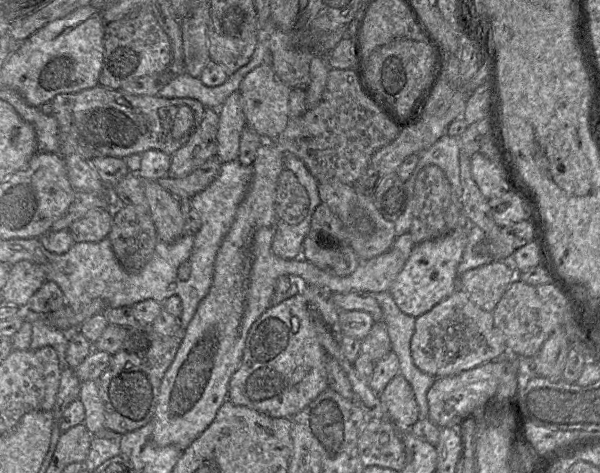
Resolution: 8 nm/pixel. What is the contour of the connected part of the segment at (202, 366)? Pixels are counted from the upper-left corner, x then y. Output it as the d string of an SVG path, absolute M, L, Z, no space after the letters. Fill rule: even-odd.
M263 141L256 151L252 163L253 177L244 199L237 208L234 222L217 252L210 290L198 304L192 320L185 328L185 335L177 354L162 379L152 419L152 439L157 446L175 446L184 451L212 423L218 409L228 399L229 382L241 364L245 342L251 326L273 304L273 296L279 277L298 276L304 282L319 286L330 293L358 291L375 294L389 291L407 260L401 251L391 247L379 256L360 262L350 275L340 277L331 275L302 258L287 260L275 255L272 251L272 241L278 223L275 212L275 197L278 177L286 169L284 168L284 156L285 153L270 141Z

